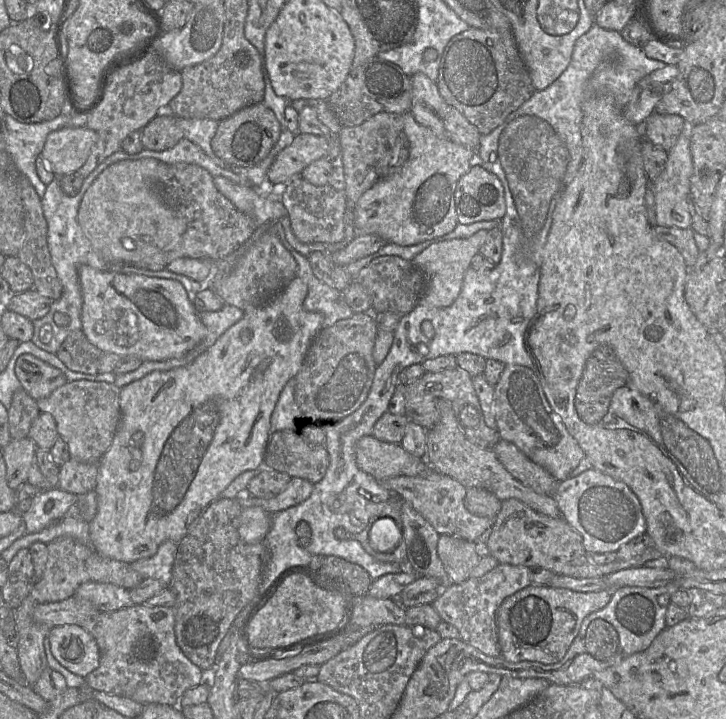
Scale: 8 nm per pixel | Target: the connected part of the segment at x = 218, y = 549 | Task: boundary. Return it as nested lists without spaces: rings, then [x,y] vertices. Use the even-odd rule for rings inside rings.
[[[218,498],[212,502],[189,527],[187,534],[178,543],[172,567],[170,588],[175,594],[175,637],[182,653],[202,672],[217,663],[220,643],[240,612],[247,606],[251,609],[263,596],[268,586],[259,590],[268,551],[262,542],[246,543],[238,533],[243,507],[236,498]]]

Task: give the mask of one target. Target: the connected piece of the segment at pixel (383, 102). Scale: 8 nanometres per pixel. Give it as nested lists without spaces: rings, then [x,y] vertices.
[[[373,57],[356,69],[351,69],[345,81],[327,99],[328,105],[342,127],[360,125],[380,112],[405,114],[412,106],[412,83],[398,65]]]

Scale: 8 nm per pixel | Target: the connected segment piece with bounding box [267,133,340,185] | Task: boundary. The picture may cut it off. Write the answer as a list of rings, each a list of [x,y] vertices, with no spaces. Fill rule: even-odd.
[[[297,133],[293,142],[277,154],[267,177],[274,185],[286,184],[299,177],[313,161],[329,158],[338,162],[339,155],[340,144],[337,138],[327,140],[322,136]]]

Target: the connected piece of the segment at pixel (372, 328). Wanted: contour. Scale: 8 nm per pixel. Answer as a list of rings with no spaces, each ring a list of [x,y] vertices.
[[[371,312],[354,313],[317,334],[295,376],[295,401],[307,421],[322,421],[331,426],[361,406],[369,394],[377,367],[372,354],[376,335],[376,316]]]

